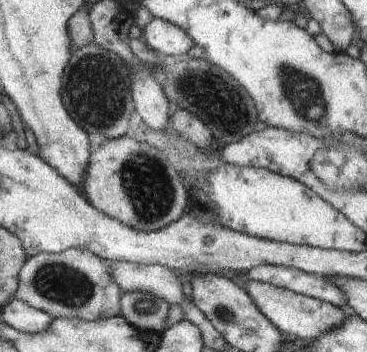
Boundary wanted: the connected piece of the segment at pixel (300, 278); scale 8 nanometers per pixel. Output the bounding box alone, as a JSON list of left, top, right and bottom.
[248,265,348,309]

